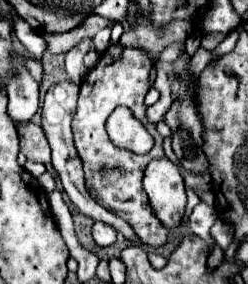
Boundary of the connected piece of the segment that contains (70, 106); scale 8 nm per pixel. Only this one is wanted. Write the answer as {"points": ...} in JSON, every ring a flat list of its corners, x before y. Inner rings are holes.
{"points":[[61,81,57,85,53,85,47,95,45,95,45,101,43,101,43,109,41,109,41,127,47,135,47,141,51,145,51,161,53,161,53,167,57,169,59,177,61,177,61,183,65,187,65,193,69,195,69,199,73,201,73,205,87,217,95,219,95,221,103,221,103,223,109,223,113,225,119,233,123,233,129,241,137,241,135,237,135,231,119,217,115,217,115,213,107,211,105,207,101,207,97,201,91,199,91,195,87,193,85,189,85,179,83,179,83,161,81,157,77,155,77,149,73,145,73,133,71,133,71,119,73,119,73,113,75,113,75,107,77,107,77,97,79,97,79,89,75,91,75,85,71,81]]}

